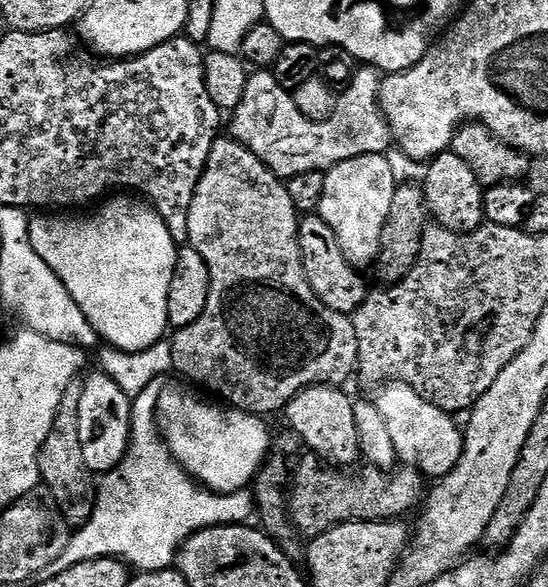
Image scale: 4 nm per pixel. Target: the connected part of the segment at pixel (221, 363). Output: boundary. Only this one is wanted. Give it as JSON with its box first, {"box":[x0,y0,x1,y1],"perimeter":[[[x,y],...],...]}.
{"box":[171,135,360,415],"perimeter":[[[231,135],[217,136],[216,142],[210,147],[210,159],[204,168],[202,179],[194,191],[194,203],[190,203],[190,231],[188,232],[188,245],[206,259],[206,267],[210,267],[210,299],[206,299],[206,311],[190,327],[182,327],[171,334],[172,343],[172,367],[181,378],[203,387],[209,394],[223,399],[227,404],[246,409],[257,415],[269,415],[275,409],[283,410],[294,395],[298,395],[310,385],[334,385],[343,386],[348,376],[355,374],[360,359],[360,344],[356,334],[356,322],[348,317],[343,308],[335,304],[323,301],[316,294],[317,286],[304,265],[304,255],[300,250],[300,223],[301,214],[294,207],[294,199],[290,199],[290,191],[287,184],[276,176],[254,151],[250,151],[242,143],[238,143]]]}

